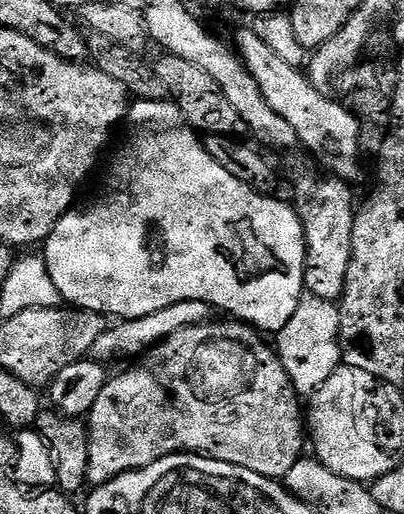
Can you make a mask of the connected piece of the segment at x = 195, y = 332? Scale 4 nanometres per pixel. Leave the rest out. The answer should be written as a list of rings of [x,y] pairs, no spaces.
[[[208,321],[198,323],[192,327],[177,329],[172,335],[167,336],[162,342],[156,343],[154,347],[146,352],[144,361],[140,367],[131,367],[123,371],[119,376],[108,378],[105,389],[97,397],[93,409],[86,416],[87,425],[87,483],[98,485],[107,483],[113,477],[117,477],[126,471],[136,471],[145,465],[151,465],[166,455],[173,455],[176,451],[186,451],[197,455],[207,455],[210,459],[217,461],[229,461],[229,465],[241,465],[245,469],[253,469],[253,473],[261,473],[265,477],[276,481],[286,480],[289,469],[297,465],[299,459],[304,458],[303,437],[305,441],[305,411],[299,400],[301,395],[295,390],[291,383],[289,373],[285,365],[279,359],[279,353],[271,343],[267,344],[262,334],[249,323],[242,321],[227,321],[231,323],[215,323]]]

